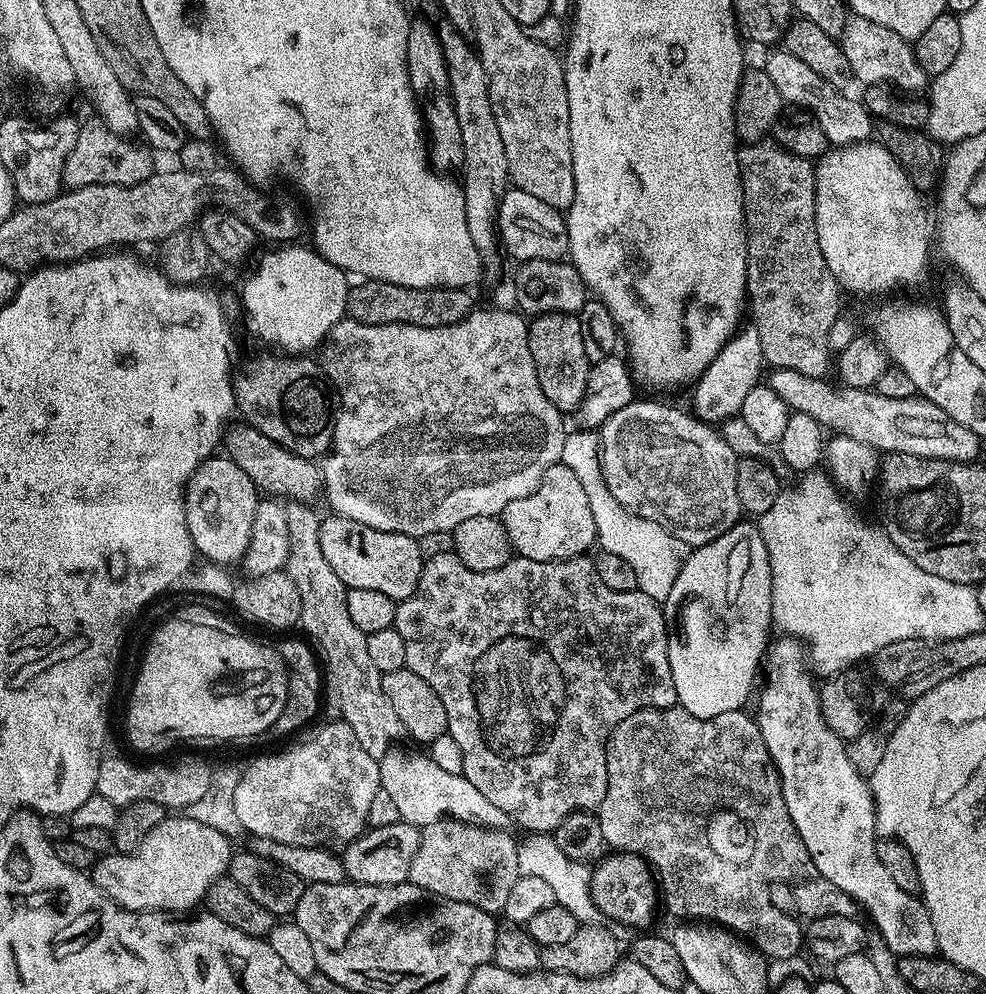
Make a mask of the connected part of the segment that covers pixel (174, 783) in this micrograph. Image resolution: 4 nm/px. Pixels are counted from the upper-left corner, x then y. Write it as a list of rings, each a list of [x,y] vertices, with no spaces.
[[[105,755],[98,766],[98,782],[96,783],[95,795],[102,798],[110,798],[118,806],[132,804],[138,800],[149,800],[158,802],[165,810],[186,810],[192,804],[206,794],[206,786],[212,781],[213,769],[207,768],[204,764],[199,764],[196,760],[184,760],[181,764],[148,764],[143,768],[140,764],[131,764],[128,760],[123,760],[120,756]]]

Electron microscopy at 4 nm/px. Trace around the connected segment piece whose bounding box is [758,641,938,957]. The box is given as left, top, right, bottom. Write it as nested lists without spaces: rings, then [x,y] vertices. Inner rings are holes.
[[[786,641],[778,645],[766,660],[768,662],[768,685],[760,696],[760,736],[772,759],[772,765],[780,776],[780,785],[784,795],[784,805],[794,822],[796,832],[802,838],[814,866],[834,886],[852,897],[863,909],[868,910],[876,922],[875,928],[890,950],[897,957],[902,956],[936,956],[936,935],[928,908],[919,895],[901,890],[894,883],[878,862],[876,853],[875,805],[872,802],[872,789],[869,781],[859,776],[854,766],[850,766],[848,749],[845,741],[838,739],[826,727],[820,714],[820,697],[817,685],[812,685],[810,677],[804,673],[806,662],[796,653],[793,643]]]

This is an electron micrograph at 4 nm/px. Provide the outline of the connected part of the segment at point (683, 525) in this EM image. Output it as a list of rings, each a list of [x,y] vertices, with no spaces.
[[[633,402],[615,412],[598,430],[598,435],[600,437],[600,469],[604,474],[604,481],[610,490],[610,494],[614,494],[618,503],[635,516],[641,516],[654,521],[655,524],[661,524],[681,545],[684,543],[692,548],[700,548],[703,544],[714,542],[719,536],[731,530],[741,519],[742,513],[738,502],[738,486],[736,485],[736,461],[738,459],[736,451],[724,441],[723,435],[713,425],[703,424],[701,420],[692,415],[691,411],[684,409],[683,412],[680,408],[667,408],[664,404]]]

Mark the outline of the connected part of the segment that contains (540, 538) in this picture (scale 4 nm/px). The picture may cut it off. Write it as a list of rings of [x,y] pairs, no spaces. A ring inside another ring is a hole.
[[[559,462],[546,469],[535,492],[504,507],[502,525],[508,535],[511,551],[516,556],[525,556],[534,562],[583,556],[589,551],[587,548],[591,544],[597,543],[590,498],[586,498],[586,490],[582,490],[582,482],[578,482],[574,470]]]

